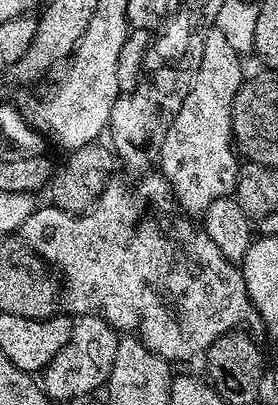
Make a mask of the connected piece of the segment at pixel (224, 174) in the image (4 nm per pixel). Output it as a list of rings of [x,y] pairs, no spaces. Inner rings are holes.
[[[216,26],[211,28],[204,38],[204,58],[196,82],[192,82],[184,106],[180,106],[162,139],[160,172],[169,182],[177,207],[183,213],[204,214],[216,198],[224,198],[237,189],[240,156],[234,146],[232,114],[234,99],[244,83],[242,60],[222,31]]]

